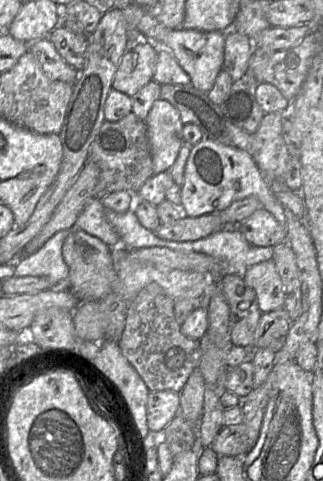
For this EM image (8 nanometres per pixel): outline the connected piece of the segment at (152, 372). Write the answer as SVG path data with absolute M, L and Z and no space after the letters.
M150 283L145 286L129 303L125 327L118 340L122 354L141 376L149 391L173 390L180 393L200 362L200 341L183 334L175 318L174 301L159 284Z

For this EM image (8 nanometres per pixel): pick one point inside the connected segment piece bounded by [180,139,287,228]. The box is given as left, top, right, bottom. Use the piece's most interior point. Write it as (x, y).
(216, 175)

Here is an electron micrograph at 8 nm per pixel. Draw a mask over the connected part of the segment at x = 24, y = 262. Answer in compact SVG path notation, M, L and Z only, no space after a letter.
M71 228L52 236L39 250L31 255L22 255L15 261L14 276L47 277L53 287L67 286L69 269L62 255L63 243Z

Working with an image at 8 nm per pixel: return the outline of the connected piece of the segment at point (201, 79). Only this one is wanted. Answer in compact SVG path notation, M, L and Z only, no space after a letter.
M145 10L137 24L137 29L149 42L154 44L158 51L162 48L167 48L173 54L182 69L189 75L191 85L194 88L202 92L210 91L216 77L223 68L224 43L226 37L224 32L169 29L157 20L155 14L150 10Z

